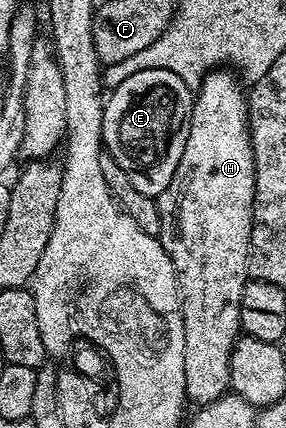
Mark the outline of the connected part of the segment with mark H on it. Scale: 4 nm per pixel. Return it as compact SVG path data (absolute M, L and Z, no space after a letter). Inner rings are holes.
M216 69L207 72L203 78L203 84L195 95L195 108L191 110L191 124L189 125L189 137L185 141L185 153L181 153L181 161L177 165L177 173L173 173L173 181L169 181L167 188L157 197L159 204L159 216L161 217L161 229L157 236L163 248L169 253L169 257L175 266L175 272L179 278L179 297L183 308L183 328L185 329L185 389L187 399L195 402L195 405L204 405L217 401L228 394L231 386L229 377L229 361L235 348L235 341L241 334L239 325L239 306L241 305L241 293L243 286L249 282L247 265L251 261L251 227L253 221L253 209L255 208L255 154L251 148L251 132L249 130L249 95L244 84L227 69Z

